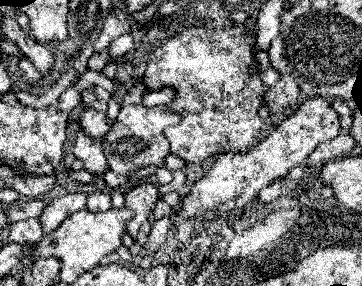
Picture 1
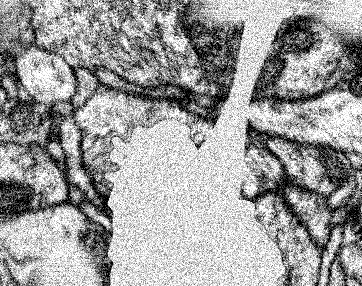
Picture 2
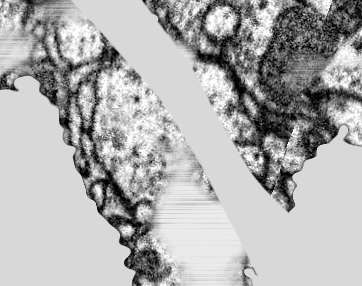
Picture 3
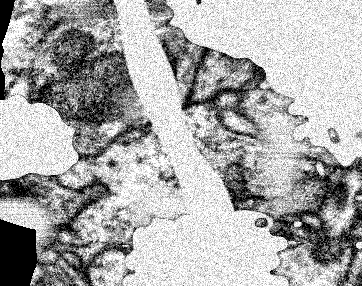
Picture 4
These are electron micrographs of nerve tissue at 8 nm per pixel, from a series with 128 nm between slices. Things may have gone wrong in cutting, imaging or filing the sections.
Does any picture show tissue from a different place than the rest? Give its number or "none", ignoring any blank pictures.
1

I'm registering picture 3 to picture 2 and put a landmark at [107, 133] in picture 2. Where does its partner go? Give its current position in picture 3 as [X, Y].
[116, 113]

